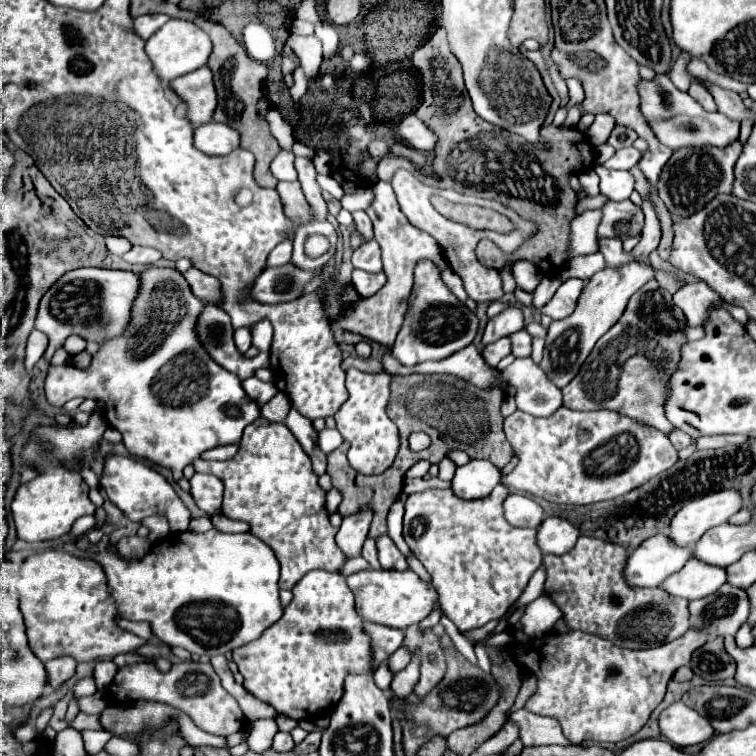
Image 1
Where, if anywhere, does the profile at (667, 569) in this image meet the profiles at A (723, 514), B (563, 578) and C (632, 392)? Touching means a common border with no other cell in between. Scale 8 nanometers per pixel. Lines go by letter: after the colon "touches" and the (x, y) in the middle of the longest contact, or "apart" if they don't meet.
A: touches (677, 543)
B: touches (632, 584)
C: apart

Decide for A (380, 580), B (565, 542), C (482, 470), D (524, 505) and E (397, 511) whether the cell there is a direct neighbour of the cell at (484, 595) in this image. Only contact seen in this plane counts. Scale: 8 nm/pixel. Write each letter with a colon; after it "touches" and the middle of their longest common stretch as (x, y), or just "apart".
A: touches (436, 590)
B: touches (537, 542)
C: touches (474, 499)
D: touches (508, 521)
E: touches (406, 543)

